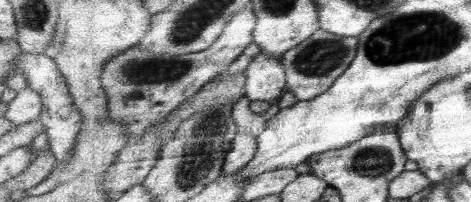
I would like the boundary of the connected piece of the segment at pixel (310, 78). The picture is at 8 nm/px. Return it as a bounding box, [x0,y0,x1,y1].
[284,30,359,101]

